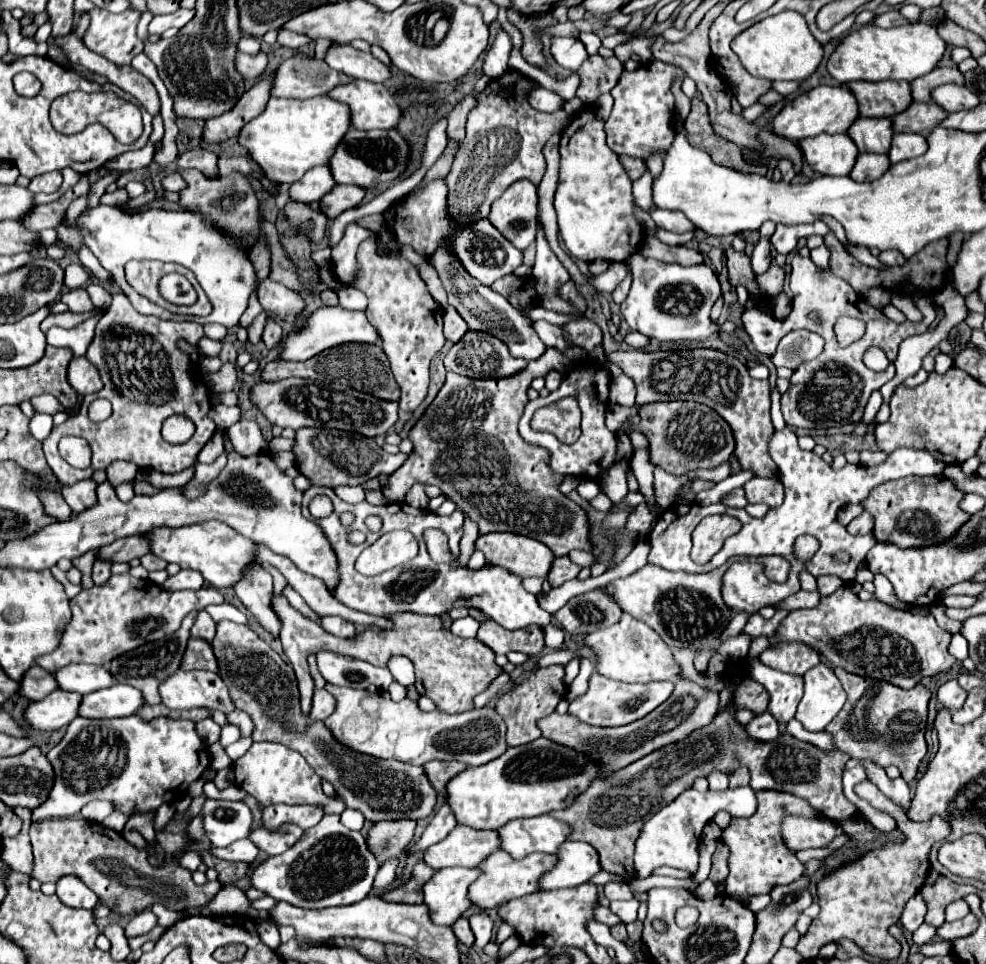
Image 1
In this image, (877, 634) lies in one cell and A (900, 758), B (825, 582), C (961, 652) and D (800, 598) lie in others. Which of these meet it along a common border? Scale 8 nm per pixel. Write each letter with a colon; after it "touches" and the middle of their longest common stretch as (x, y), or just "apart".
A: touches (876, 678)
B: touches (833, 592)
C: touches (949, 651)
D: touches (807, 607)

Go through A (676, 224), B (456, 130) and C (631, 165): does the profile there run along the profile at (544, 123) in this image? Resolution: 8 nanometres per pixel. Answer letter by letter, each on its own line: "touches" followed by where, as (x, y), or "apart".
A: apart
B: touches (466, 118)
C: apart

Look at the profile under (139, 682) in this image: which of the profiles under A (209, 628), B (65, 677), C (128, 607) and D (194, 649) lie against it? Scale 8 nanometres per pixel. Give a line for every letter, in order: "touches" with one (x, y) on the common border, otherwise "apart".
A: touches (193, 623)
B: touches (110, 673)
C: touches (125, 653)
D: touches (183, 653)

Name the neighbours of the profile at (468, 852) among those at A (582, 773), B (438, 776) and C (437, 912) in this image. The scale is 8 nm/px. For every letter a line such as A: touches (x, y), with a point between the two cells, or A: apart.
A: touches (476, 828)
B: apart
C: touches (456, 866)

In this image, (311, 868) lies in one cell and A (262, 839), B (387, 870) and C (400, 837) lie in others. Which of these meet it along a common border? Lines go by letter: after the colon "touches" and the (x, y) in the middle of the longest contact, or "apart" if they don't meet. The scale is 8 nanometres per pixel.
A: touches (289, 847)
B: touches (375, 875)
C: touches (372, 850)

